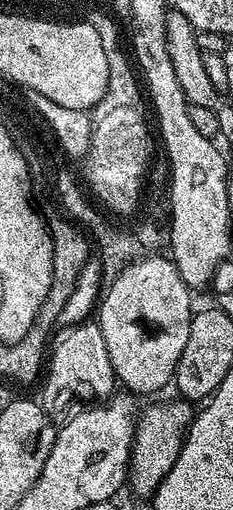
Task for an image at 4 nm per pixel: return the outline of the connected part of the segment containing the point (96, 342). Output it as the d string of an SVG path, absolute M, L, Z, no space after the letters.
M99 322L72 323L69 327L63 327L50 339L50 358L46 363L49 385L65 387L70 394L88 399L84 401L107 400L117 390L118 380L110 365L110 353L106 353L106 340L102 338Z

